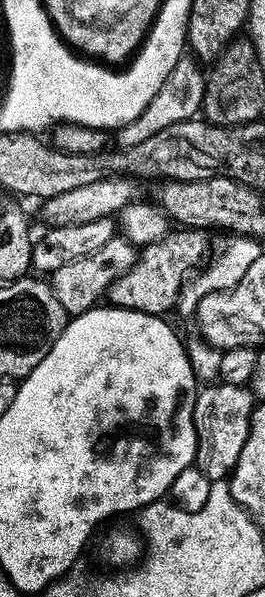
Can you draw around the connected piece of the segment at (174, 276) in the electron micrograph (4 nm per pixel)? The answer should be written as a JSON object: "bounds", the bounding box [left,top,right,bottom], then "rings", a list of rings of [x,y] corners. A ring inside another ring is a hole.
{"bounds":[107,229,209,316],"rings":[[[172,229],[162,241],[139,248],[134,265],[108,286],[107,302],[113,307],[125,307],[147,315],[167,316],[167,311],[177,306],[185,283],[205,262],[209,254],[208,235],[204,229]]]}

